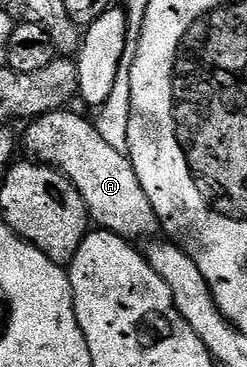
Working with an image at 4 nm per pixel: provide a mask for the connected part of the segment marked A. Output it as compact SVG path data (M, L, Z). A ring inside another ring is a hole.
M69 108L57 109L55 113L33 118L25 126L26 149L30 152L27 154L61 169L62 174L80 191L90 220L97 228L127 239L153 238L160 229L158 216L152 203L148 203L148 195L144 195L144 187L140 187L140 179L129 156L123 150L111 147L100 136L97 124L91 118L89 121L78 113L70 112Z

